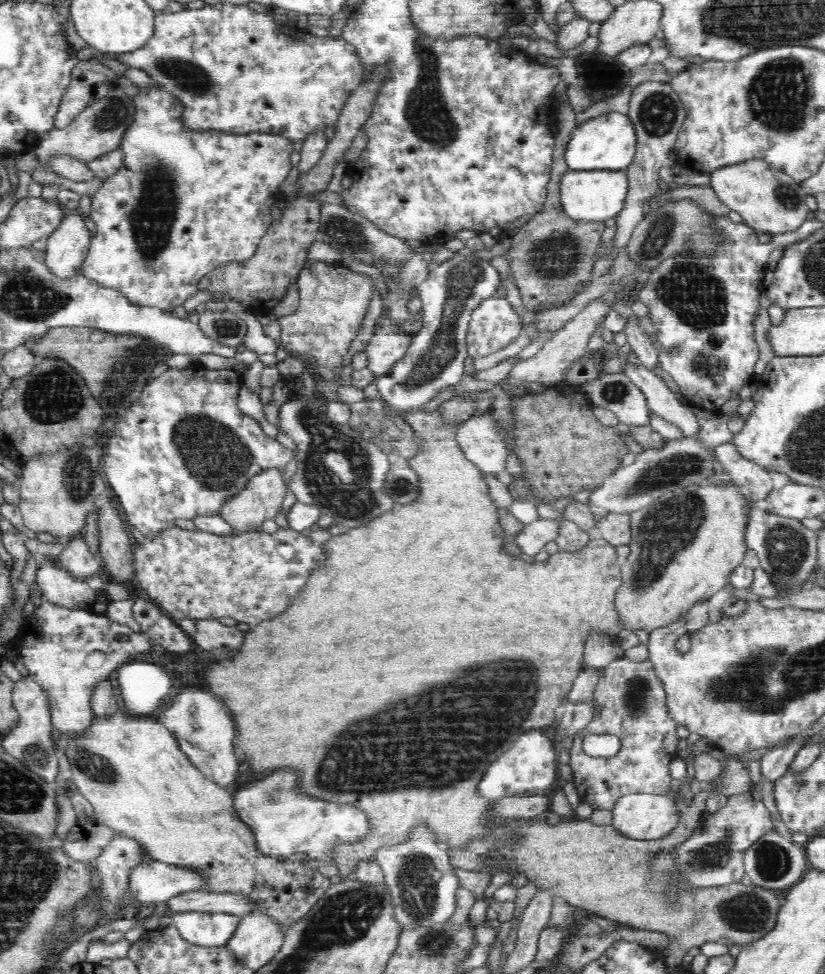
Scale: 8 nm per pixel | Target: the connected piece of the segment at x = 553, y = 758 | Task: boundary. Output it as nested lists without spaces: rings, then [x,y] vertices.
[[[530,730],[524,736],[518,736],[514,748],[500,756],[482,776],[482,780],[478,782],[478,792],[482,797],[495,801],[517,794],[544,794],[556,780],[558,751],[557,745],[540,730]]]

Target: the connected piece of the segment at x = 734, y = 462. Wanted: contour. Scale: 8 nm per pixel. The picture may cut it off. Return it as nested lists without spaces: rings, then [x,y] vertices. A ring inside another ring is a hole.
[[[734,443],[721,444],[721,447],[715,449],[715,456],[725,474],[729,475],[731,482],[738,485],[741,488],[740,491],[754,502],[763,501],[770,491],[774,490],[770,473],[742,456]]]

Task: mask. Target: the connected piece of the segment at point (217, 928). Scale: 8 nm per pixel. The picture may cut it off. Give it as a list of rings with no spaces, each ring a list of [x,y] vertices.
[[[182,911],[172,914],[172,925],[183,940],[202,947],[222,947],[235,936],[241,918],[229,913]]]

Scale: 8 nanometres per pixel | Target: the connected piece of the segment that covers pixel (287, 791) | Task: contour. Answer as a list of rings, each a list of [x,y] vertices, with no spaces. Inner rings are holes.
[[[280,770],[264,780],[241,786],[232,795],[233,807],[236,808],[239,819],[254,833],[257,850],[261,854],[278,859],[297,858],[304,854],[317,860],[331,859],[334,844],[356,842],[358,838],[366,836],[370,826],[366,816],[358,808],[328,804],[310,796],[302,796],[294,786],[296,774],[290,770]]]

